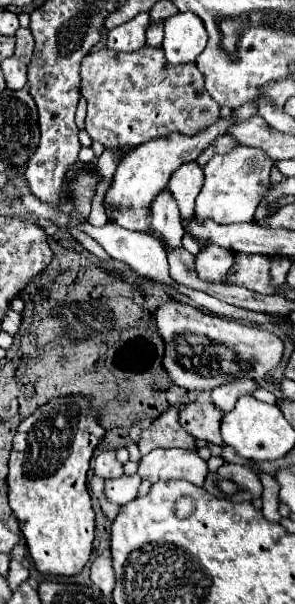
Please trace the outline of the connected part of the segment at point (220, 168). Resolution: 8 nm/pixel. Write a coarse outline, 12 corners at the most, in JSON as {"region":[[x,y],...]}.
{"region":[[238,145],[214,155],[196,221],[251,222],[274,161]]}

